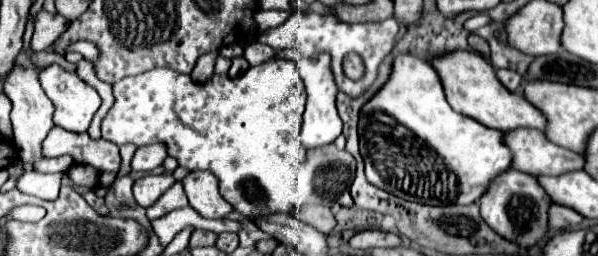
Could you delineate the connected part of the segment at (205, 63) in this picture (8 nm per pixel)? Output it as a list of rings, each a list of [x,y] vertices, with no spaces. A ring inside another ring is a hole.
[[[209,52],[205,56],[201,56],[197,60],[197,66],[193,68],[191,72],[191,78],[193,80],[209,80],[211,74],[213,74],[213,68],[215,68],[215,58],[219,56],[219,52]]]

